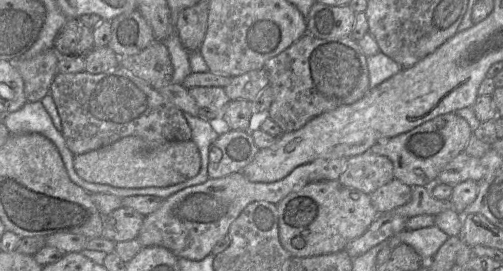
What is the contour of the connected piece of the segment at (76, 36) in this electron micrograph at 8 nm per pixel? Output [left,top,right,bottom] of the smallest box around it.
[54,19,94,56]

